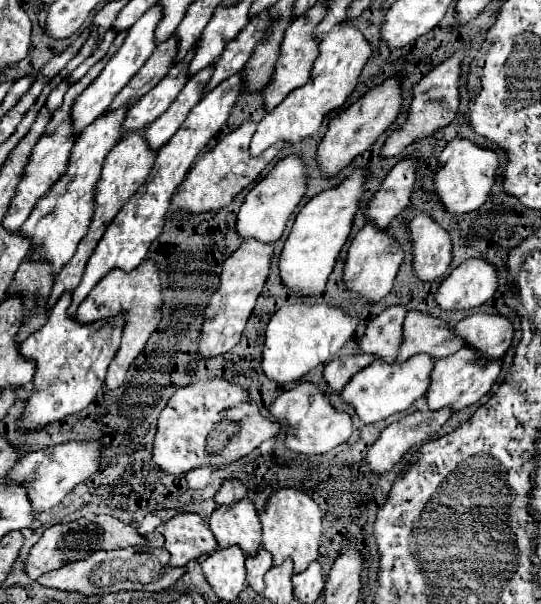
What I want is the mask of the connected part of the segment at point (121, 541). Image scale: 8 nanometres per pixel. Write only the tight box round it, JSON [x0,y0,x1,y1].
[25,515,145,579]

